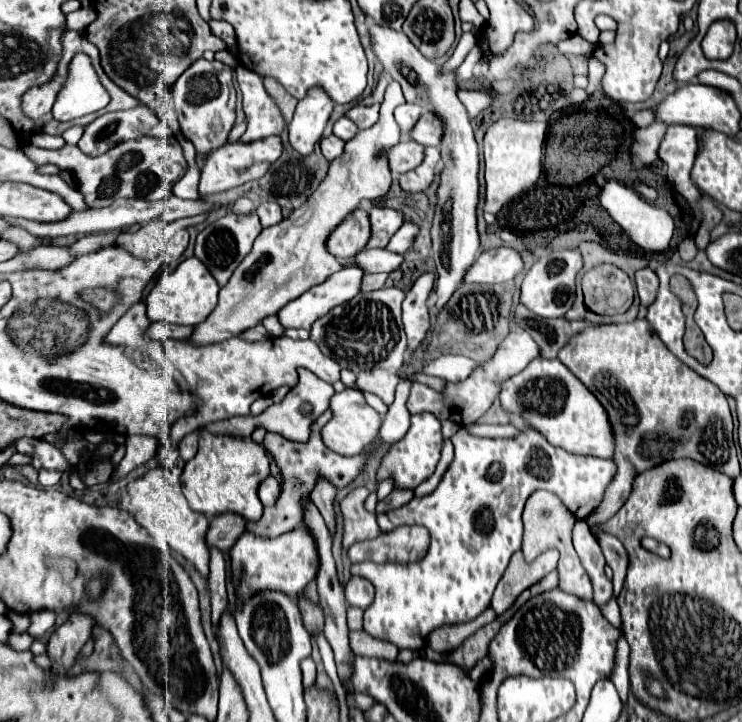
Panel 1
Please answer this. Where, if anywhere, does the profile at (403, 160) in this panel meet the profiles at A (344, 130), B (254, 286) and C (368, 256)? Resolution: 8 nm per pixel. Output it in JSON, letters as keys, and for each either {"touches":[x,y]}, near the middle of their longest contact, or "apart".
{"A":"apart","B":{"touches":[386,158]},"C":"apart"}

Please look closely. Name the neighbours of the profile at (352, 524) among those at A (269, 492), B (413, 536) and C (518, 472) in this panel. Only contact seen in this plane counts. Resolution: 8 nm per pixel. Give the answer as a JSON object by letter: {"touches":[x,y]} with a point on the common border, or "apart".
{"A":"apart","B":{"touches":[364,540]},"C":{"touches":[377,524]}}

